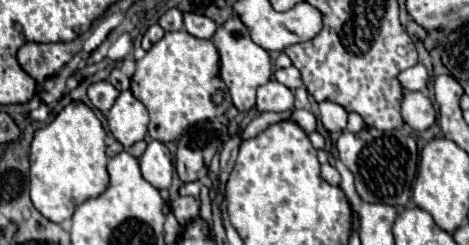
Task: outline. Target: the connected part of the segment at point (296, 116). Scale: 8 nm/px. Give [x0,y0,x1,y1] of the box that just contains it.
[289,110,317,134]

